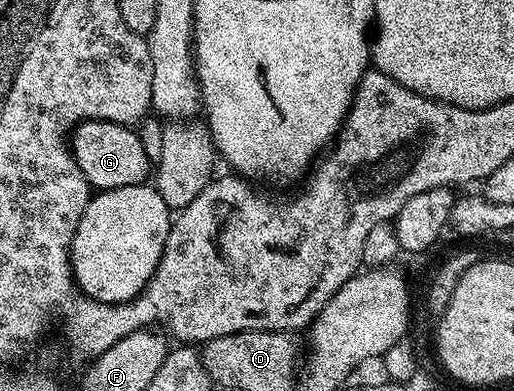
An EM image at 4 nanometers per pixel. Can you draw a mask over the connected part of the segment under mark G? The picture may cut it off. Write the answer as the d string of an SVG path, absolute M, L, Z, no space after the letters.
M84 120L75 125L70 133L69 147L77 166L81 166L81 174L85 174L95 190L146 184L153 172L153 161L141 147L138 131L125 124L114 124L108 120Z

